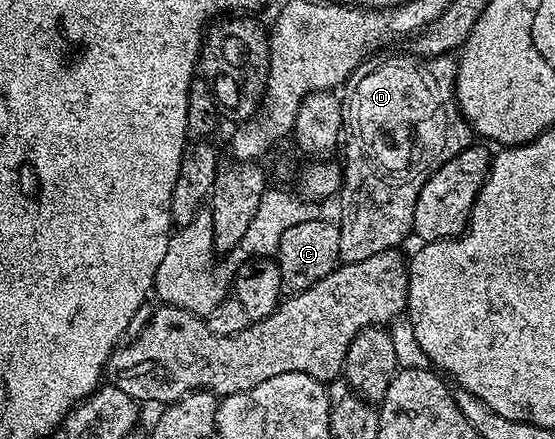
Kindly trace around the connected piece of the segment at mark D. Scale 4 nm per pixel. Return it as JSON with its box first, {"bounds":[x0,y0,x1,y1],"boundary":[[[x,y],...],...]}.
{"bounds":[337,54,473,263],"boundary":[[[451,54],[391,56],[384,64],[369,69],[367,73],[364,71],[350,85],[351,93],[345,96],[343,110],[343,160],[341,187],[337,193],[339,212],[347,216],[347,221],[338,225],[339,259],[342,263],[361,262],[365,258],[373,258],[373,254],[378,252],[398,249],[399,243],[407,235],[412,235],[413,210],[417,206],[421,186],[425,186],[427,179],[438,168],[445,166],[449,158],[461,154],[461,150],[473,143],[471,125],[461,114],[459,103],[455,100],[456,63],[456,57]]]}

